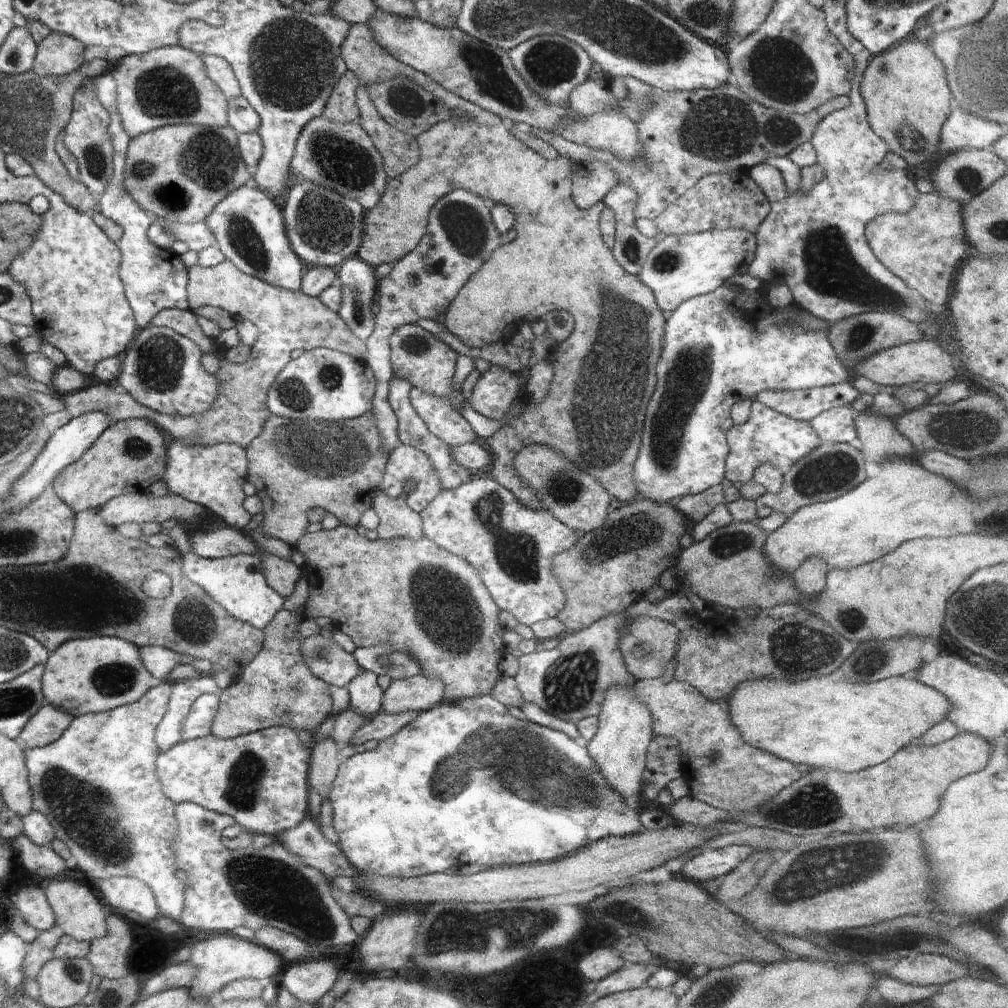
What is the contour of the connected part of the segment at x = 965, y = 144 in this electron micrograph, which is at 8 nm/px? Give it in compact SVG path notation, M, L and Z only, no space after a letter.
M954 104L948 120L941 128L936 155L940 158L940 152L948 152L945 156L961 149L992 148L1002 134L1002 126L964 110L960 104Z

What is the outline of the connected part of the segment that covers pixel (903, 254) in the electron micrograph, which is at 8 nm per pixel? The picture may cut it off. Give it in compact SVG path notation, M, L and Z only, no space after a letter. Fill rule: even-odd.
M918 194L918 202L912 210L904 214L882 214L876 220L868 222L865 228L865 236L868 244L874 253L874 256L882 263L892 274L900 276L910 288L916 290L920 296L925 299L936 310L946 306L948 302L948 290L950 290L950 281L954 280L954 272L960 266L958 262L966 256L976 256L976 248L968 246L965 230L962 230L962 218L960 218L961 204L952 202L948 198L942 198L938 194Z

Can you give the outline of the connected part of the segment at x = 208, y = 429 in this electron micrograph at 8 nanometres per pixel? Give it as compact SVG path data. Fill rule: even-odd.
M225 260L211 267L198 264L188 267L187 297L188 309L164 309L156 314L151 326L168 327L198 344L203 353L214 354L220 360L220 370L215 374L220 380L220 390L212 408L192 416L170 416L140 404L119 384L99 383L61 396L70 418L80 418L90 412L103 412L112 423L132 418L148 418L167 437L168 442L176 440L184 444L220 444L224 441L245 447L256 436L260 436L266 420L270 418L271 412L266 408L268 390L274 384L276 375L290 362L292 350L309 351L326 347L349 354L354 360L367 360L366 342L354 336L340 315L326 308L320 302L319 296L311 297L301 290L292 292L286 288L278 288L256 276L240 272L230 261ZM202 306L224 308L236 319L249 320L256 325L258 338L254 346L251 346L251 354L246 362L232 364L226 360L226 350L220 348L212 337L206 336L200 329L194 310Z

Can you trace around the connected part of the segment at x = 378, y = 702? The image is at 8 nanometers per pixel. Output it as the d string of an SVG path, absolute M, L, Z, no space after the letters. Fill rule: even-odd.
M362 670L346 688L350 695L351 708L364 716L371 718L381 712L384 692L378 685L378 675L372 671Z

